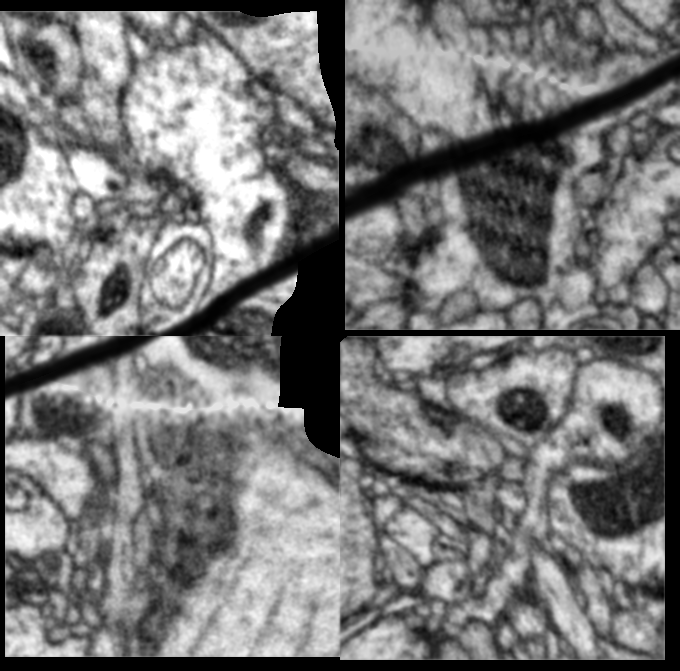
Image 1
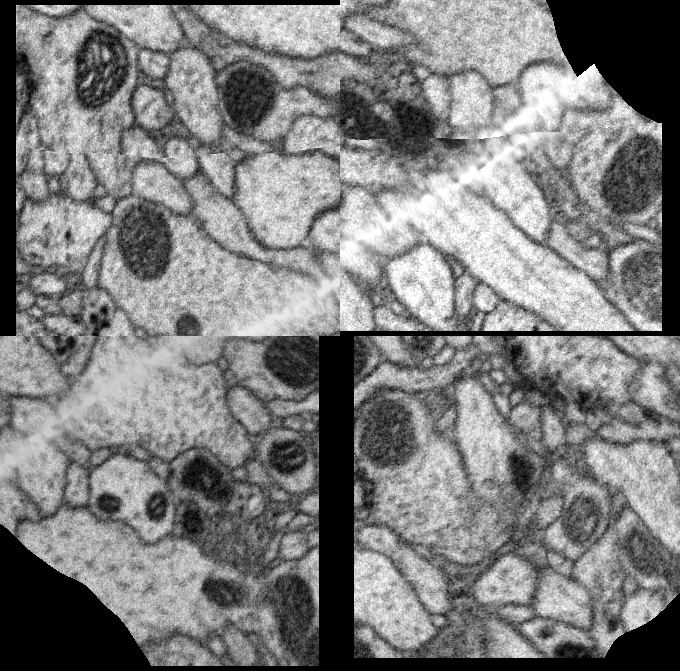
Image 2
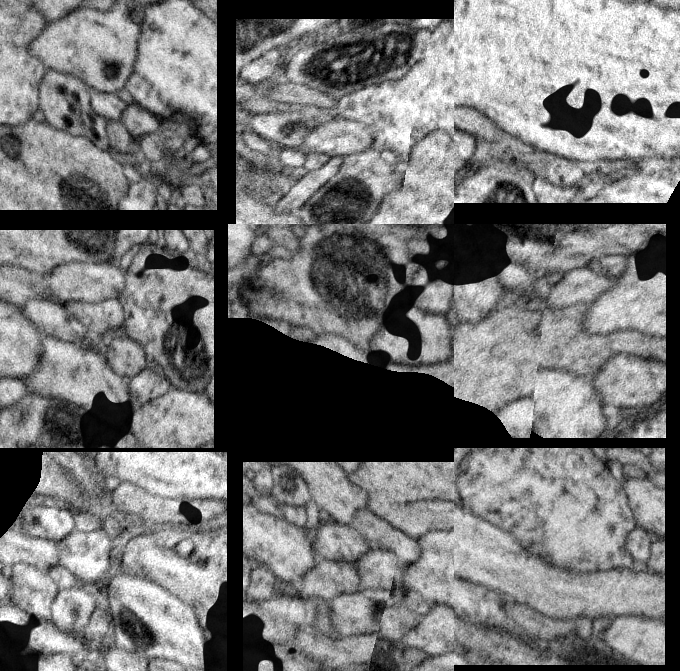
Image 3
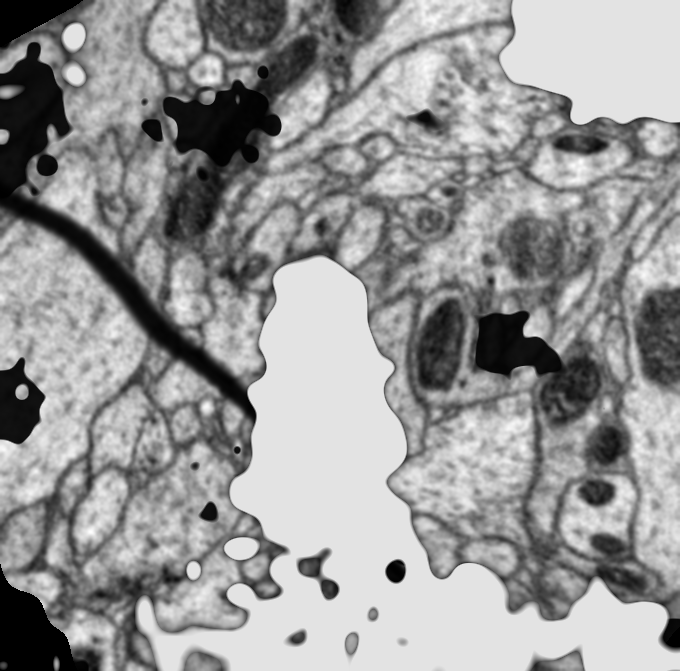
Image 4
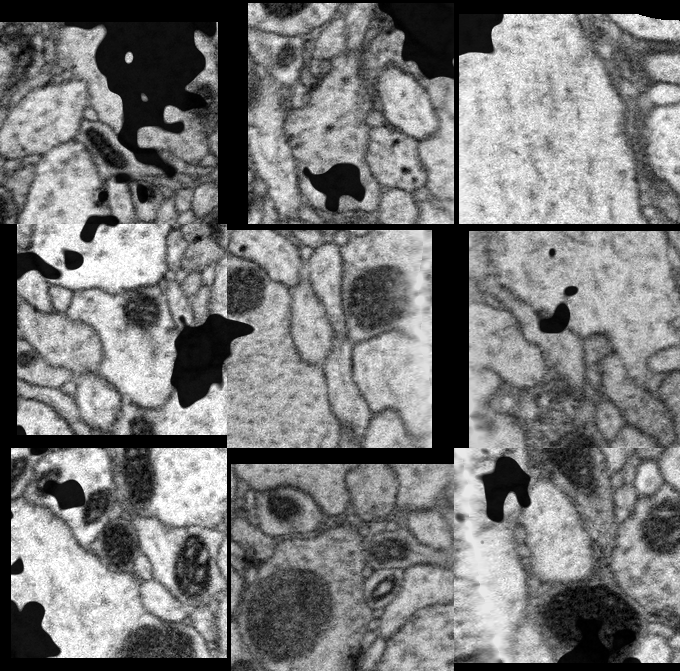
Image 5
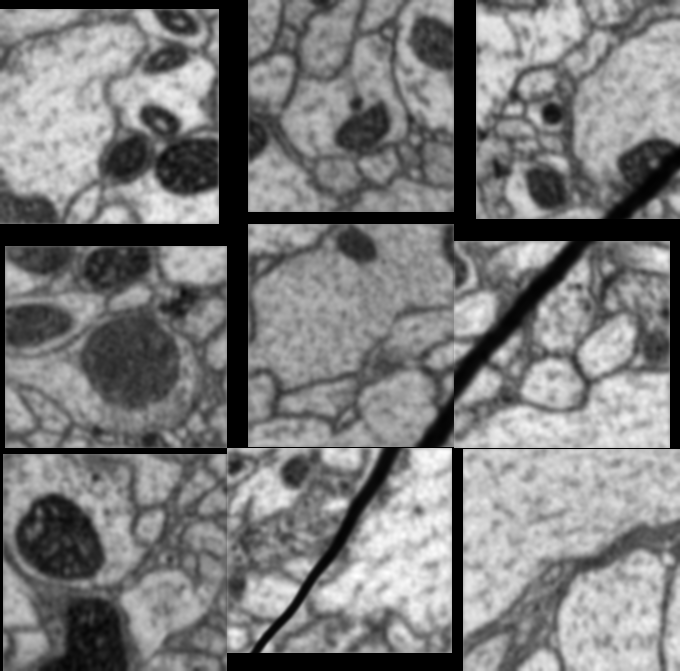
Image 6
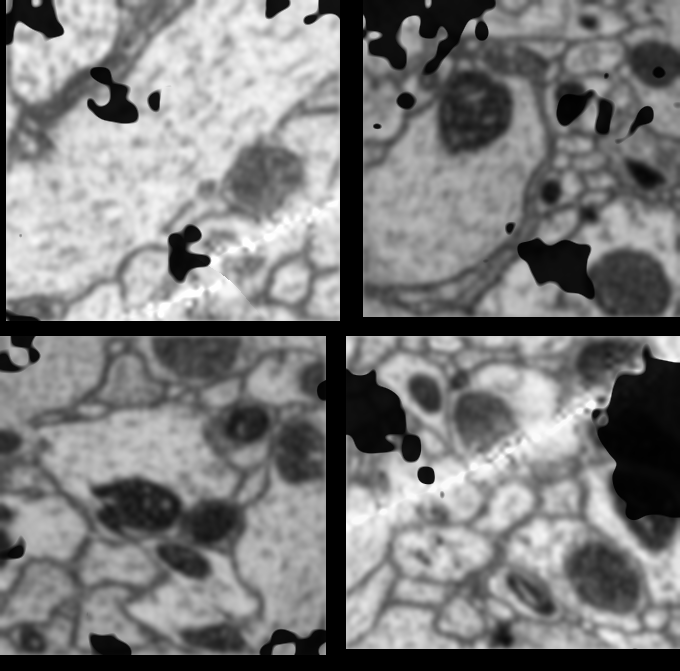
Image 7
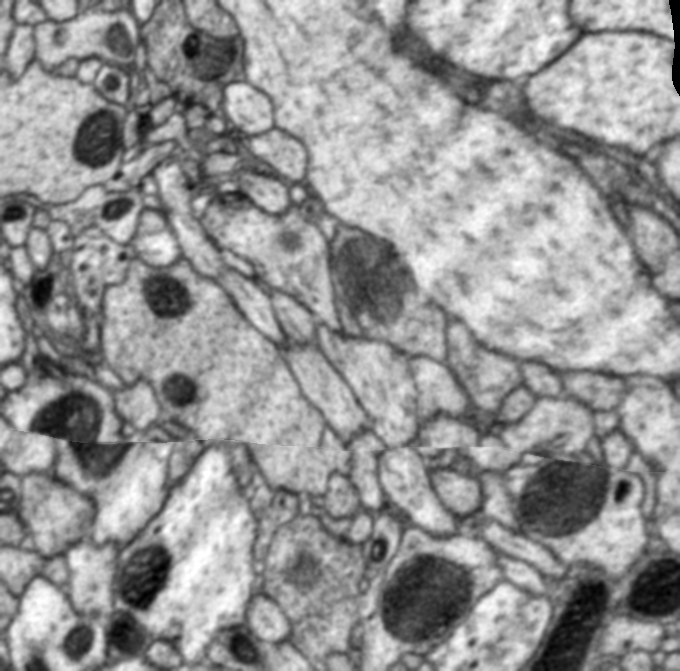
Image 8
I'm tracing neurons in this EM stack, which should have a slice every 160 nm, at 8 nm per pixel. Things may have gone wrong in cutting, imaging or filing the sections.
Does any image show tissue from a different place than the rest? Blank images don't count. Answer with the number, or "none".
1

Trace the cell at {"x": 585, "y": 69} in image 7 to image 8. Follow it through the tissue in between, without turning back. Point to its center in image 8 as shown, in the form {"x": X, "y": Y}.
{"x": 154, "y": 240}

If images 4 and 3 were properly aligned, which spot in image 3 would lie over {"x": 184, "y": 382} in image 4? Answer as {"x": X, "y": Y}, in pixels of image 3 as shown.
{"x": 86, "y": 381}

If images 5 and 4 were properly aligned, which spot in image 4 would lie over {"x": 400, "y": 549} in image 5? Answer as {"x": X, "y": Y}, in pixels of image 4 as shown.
{"x": 417, "y": 202}

